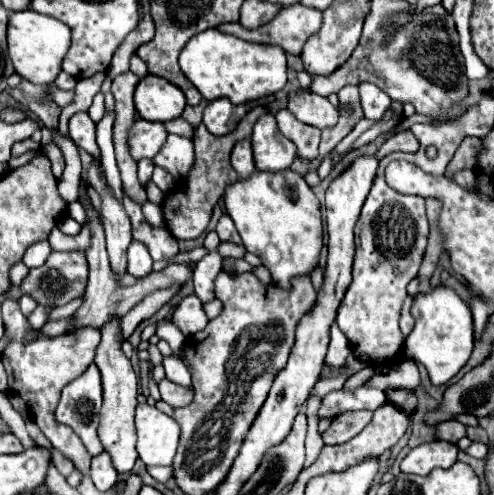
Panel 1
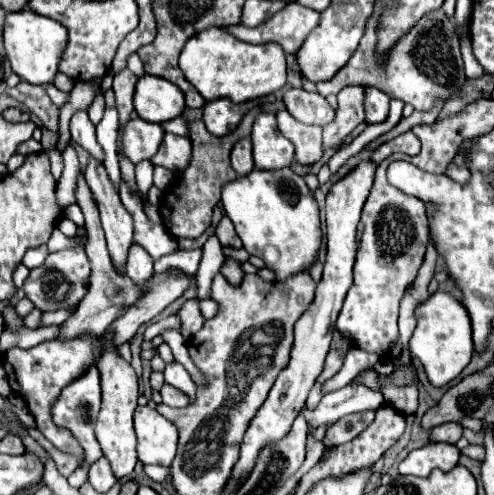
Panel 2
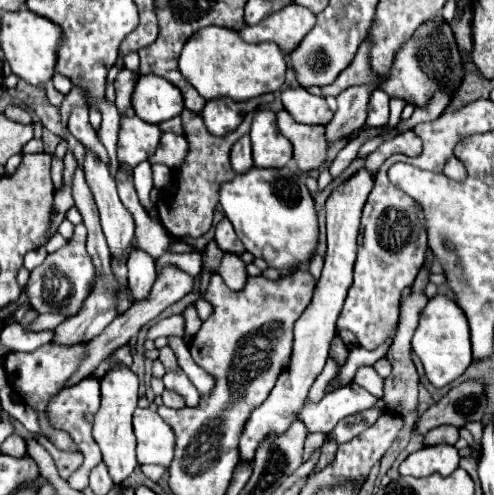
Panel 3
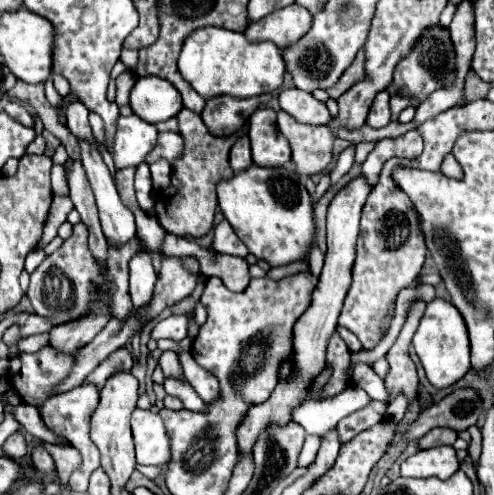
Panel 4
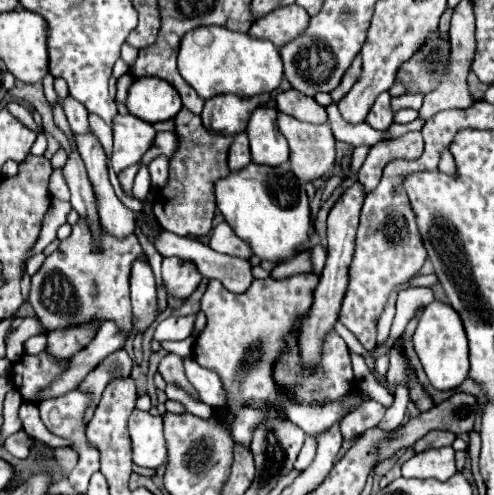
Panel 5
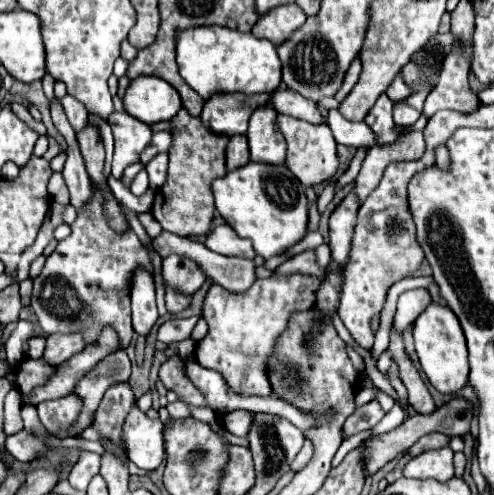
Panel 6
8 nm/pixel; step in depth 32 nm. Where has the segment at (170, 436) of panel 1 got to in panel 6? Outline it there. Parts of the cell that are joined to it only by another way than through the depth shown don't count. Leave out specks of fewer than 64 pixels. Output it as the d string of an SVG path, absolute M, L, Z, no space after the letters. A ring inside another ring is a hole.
M136 404L126 416L122 442L126 456L142 470L156 470L164 460L164 436L160 420L150 420Z

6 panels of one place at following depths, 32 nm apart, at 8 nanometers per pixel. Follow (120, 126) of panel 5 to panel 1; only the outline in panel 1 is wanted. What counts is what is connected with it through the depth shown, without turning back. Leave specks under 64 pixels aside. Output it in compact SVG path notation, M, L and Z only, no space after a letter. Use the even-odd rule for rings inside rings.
M136 118L128 132L128 140L126 140L130 156L136 162L142 158L154 158L158 154L158 150L162 148L166 136L168 136L168 132L166 132L164 124Z

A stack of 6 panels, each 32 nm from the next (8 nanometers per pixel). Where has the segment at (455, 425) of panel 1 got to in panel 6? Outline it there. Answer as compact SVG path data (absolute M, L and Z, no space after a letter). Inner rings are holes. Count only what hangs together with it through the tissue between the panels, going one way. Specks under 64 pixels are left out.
M434 432L434 434L428 434L428 436L422 436L416 444L412 444L408 450L406 450L406 454L410 454L412 458L414 456L418 456L418 454L422 454L422 452L426 452L426 450L434 450L434 448L444 448L444 446L448 446L448 436L444 436L444 434L438 434L438 432Z

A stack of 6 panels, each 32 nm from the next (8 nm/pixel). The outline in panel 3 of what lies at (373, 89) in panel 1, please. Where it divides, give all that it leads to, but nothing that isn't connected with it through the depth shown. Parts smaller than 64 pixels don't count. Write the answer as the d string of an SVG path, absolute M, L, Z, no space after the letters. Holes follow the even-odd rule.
M374 90L372 92L372 98L370 98L370 104L368 104L366 126L380 128L380 126L388 124L388 116L390 116L388 100L390 100L390 96L386 92L382 92L382 90Z

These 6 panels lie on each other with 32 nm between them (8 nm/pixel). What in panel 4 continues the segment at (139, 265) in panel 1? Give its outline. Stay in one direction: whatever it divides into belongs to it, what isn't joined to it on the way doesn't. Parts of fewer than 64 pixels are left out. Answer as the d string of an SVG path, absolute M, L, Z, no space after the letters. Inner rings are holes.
M140 252L138 256L132 258L132 266L138 264L140 268L130 268L130 296L132 296L134 310L142 310L150 304L154 296L154 284L156 284L156 274L150 256L146 252Z

